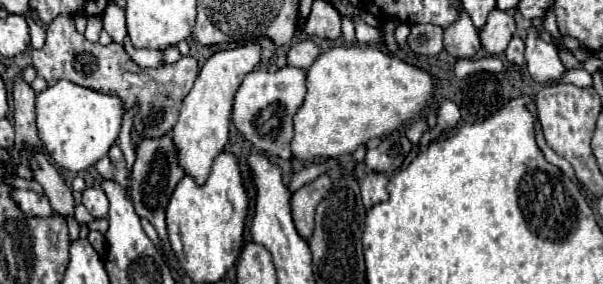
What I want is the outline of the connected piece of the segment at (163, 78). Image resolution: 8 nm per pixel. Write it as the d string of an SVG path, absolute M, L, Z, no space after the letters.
M57 17L57 21L51 21L47 25L45 45L41 49L33 49L31 55L37 75L43 77L49 85L67 79L73 81L75 85L99 93L119 95L125 113L137 107L139 111L133 117L133 131L143 139L159 139L173 129L179 117L181 103L199 75L197 61L191 55L179 59L173 65L161 65L155 69L139 67L123 49L123 45L111 43L103 47L99 43L89 43L81 33L77 33L71 17Z

